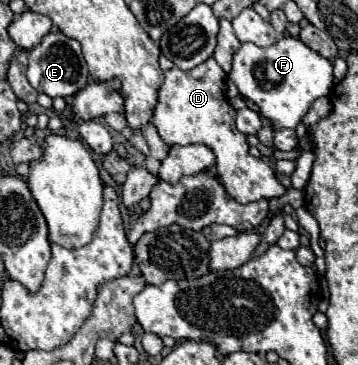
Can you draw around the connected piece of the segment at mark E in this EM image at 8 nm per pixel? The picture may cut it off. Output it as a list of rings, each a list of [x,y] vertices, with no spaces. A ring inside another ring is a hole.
[[[50,32],[42,38],[42,42],[38,46],[34,46],[30,52],[30,60],[28,60],[28,72],[26,78],[32,84],[32,88],[36,88],[42,94],[48,94],[50,98],[68,98],[74,96],[76,92],[80,92],[86,84],[88,84],[88,66],[86,60],[82,56],[80,44],[68,36],[64,36],[62,32]]]

